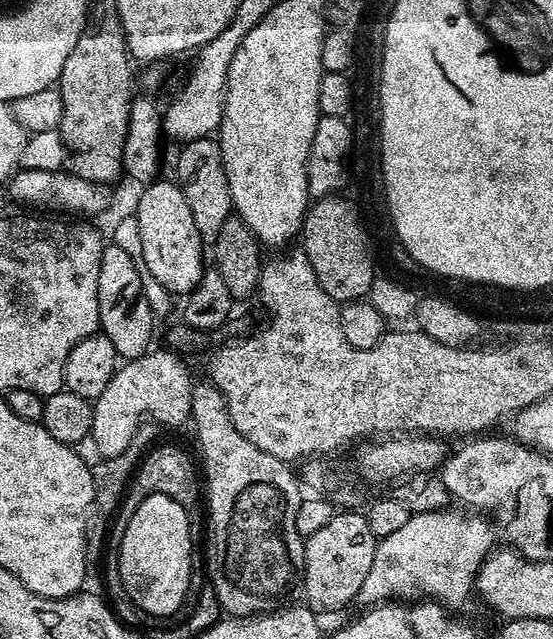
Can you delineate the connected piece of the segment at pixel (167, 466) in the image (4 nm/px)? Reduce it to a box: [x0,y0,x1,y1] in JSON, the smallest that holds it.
[112,445,204,535]

